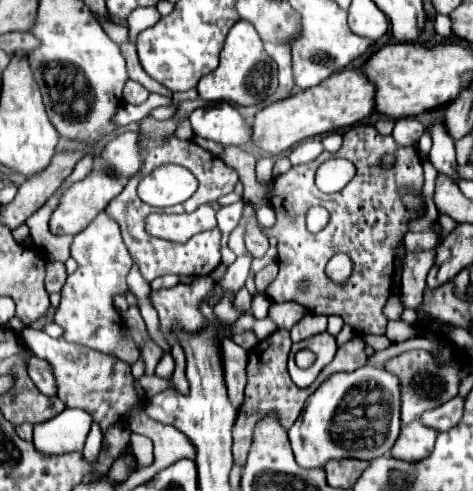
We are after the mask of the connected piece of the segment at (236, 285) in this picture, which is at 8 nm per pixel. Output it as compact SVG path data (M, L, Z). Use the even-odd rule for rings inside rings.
M250 252L238 256L236 262L228 266L226 276L224 276L224 280L220 282L220 286L226 288L226 290L232 290L232 292L238 292L238 290L244 286L244 282L246 282L246 276L248 276L248 272L250 272L252 258L254 258L254 256L252 256Z

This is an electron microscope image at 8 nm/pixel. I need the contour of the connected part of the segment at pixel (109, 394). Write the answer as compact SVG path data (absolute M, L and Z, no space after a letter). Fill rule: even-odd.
M24 328L22 338L28 346L32 346L32 352L36 356L50 362L60 400L64 400L68 408L86 410L102 426L102 430L106 430L114 422L126 420L130 410L140 404L140 398L136 396L132 386L134 378L130 374L130 364L120 360L118 356L96 352L92 348L66 342L64 338L50 338L42 330L34 328Z

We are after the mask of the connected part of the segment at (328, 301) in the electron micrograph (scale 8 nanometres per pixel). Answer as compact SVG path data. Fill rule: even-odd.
M358 124L358 126L352 126L350 130L346 130L344 132L344 144L336 154L322 152L314 162L294 166L290 172L286 172L278 180L274 180L274 194L272 194L270 202L272 202L272 208L278 216L278 220L276 220L276 226L270 228L270 230L264 230L264 234L278 238L280 274L268 286L266 296L272 302L298 302L298 304L302 304L304 308L308 308L310 312L316 312L316 314L326 314L326 316L336 314L346 324L350 324L356 334L386 334L388 318L384 314L384 306L386 306L390 290L392 290L392 270L394 270L392 248L396 248L396 244L406 234L404 232L404 216L406 216L406 222L412 218L412 214L404 208L404 204L400 202L400 198L396 194L396 184L412 184L416 188L422 188L422 180L424 180L422 160L418 156L416 146L400 146L400 144L396 144L396 140L392 136L380 134L370 124ZM386 154L394 156L394 164L390 168L382 168L382 158ZM328 158L346 158L356 166L356 176L336 194L324 194L314 184L314 174L316 174L318 166ZM312 206L324 206L330 212L328 226L324 230L320 230L318 234L310 234L306 230L306 222L304 222L306 212ZM336 252L346 252L354 262L354 272L352 272L350 280L346 282L346 286L332 284L324 274L326 262Z

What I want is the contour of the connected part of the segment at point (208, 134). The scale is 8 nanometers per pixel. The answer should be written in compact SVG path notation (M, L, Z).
M220 102L208 108L198 108L190 114L190 124L196 136L218 144L250 144L250 122L228 102Z

